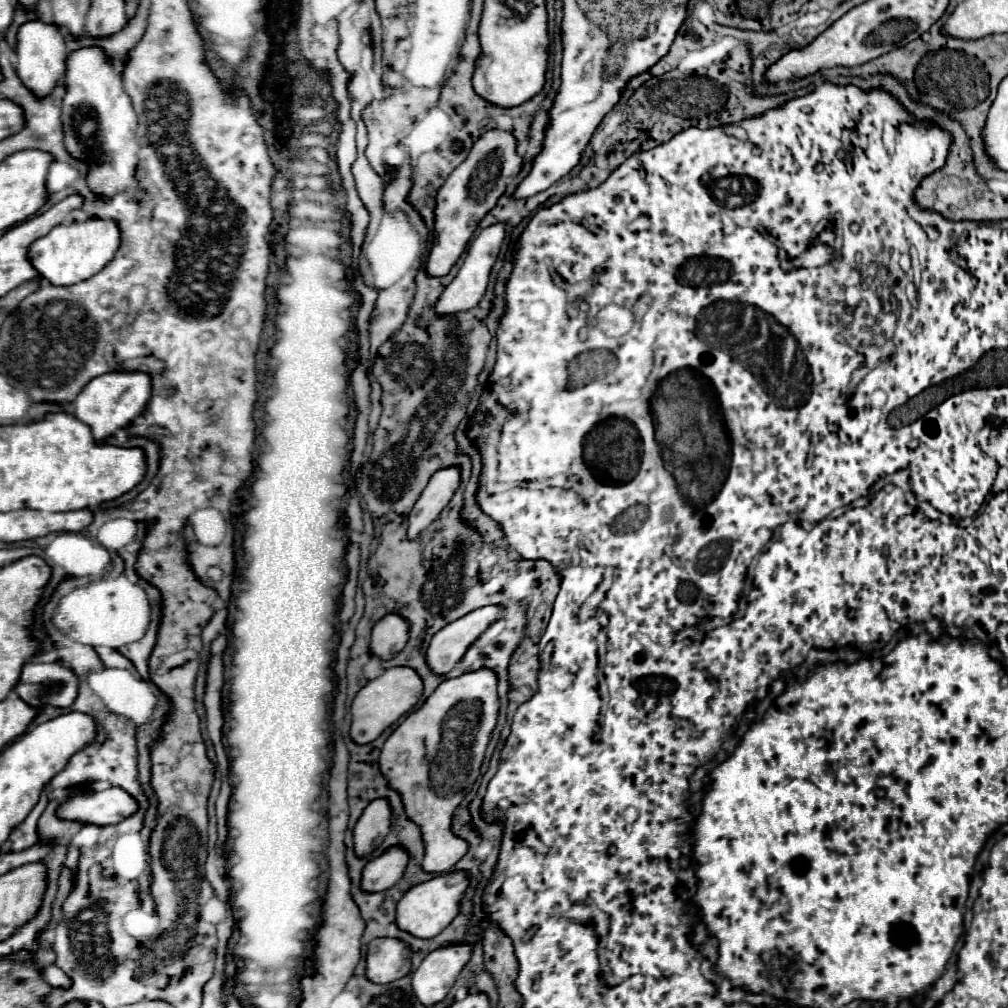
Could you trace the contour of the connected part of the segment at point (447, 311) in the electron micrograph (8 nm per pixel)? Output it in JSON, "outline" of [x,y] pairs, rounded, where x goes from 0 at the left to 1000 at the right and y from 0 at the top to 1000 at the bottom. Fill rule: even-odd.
{"outline":[[[490,222],[490,224],[484,224],[480,226],[474,236],[466,242],[464,246],[464,254],[460,256],[460,262],[458,266],[454,268],[452,276],[442,284],[442,288],[437,292],[431,308],[433,308],[433,313],[448,313],[448,312],[454,312],[454,310],[464,310],[468,308],[480,294],[482,290],[482,284],[484,284],[484,274],[486,274],[486,268],[492,260],[492,254],[496,250],[496,242],[500,238],[500,222]]]}

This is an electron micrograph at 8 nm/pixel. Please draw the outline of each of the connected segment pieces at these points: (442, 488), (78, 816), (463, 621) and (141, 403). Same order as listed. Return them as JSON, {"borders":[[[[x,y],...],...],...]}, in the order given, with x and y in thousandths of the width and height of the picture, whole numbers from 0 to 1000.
{"borders":[[[[454,464],[435,466],[427,474],[419,492],[415,494],[415,498],[411,500],[411,504],[405,510],[405,536],[415,534],[415,530],[419,526],[423,526],[437,512],[437,508],[444,502],[444,498],[450,492],[454,482],[456,482]]],[[[111,780],[99,786],[73,786],[58,800],[56,810],[81,817],[107,819],[131,810],[135,802],[135,794],[129,788]]],[[[496,601],[474,603],[433,627],[423,645],[423,659],[427,665],[433,671],[444,669],[462,649],[464,641],[494,613],[496,605]]],[[[107,369],[107,371],[101,371],[97,375],[89,377],[89,381],[85,381],[85,385],[75,393],[71,403],[73,403],[75,415],[81,417],[83,421],[87,421],[91,425],[93,437],[97,437],[97,440],[101,440],[107,433],[111,433],[119,425],[125,425],[129,421],[129,417],[133,417],[137,411],[143,409],[149,389],[151,389],[151,377],[147,371]]]]}

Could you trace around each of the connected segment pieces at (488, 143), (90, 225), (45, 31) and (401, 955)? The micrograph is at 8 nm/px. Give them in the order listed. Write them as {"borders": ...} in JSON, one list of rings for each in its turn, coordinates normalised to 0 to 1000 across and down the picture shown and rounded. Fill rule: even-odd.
{"borders":[[[[484,129],[470,143],[464,157],[444,175],[444,179],[433,190],[431,204],[431,242],[423,260],[423,272],[437,276],[446,270],[456,252],[462,248],[474,220],[492,204],[500,192],[504,177],[514,173],[518,155],[512,151],[512,139],[508,131]]],[[[89,216],[83,220],[54,224],[46,234],[30,242],[28,254],[30,262],[34,262],[34,266],[38,268],[40,276],[48,278],[54,284],[71,284],[99,270],[111,258],[117,244],[119,244],[119,228],[115,220]]],[[[26,22],[20,32],[18,32],[18,48],[16,48],[16,56],[18,56],[18,75],[22,79],[22,83],[34,93],[38,95],[38,99],[48,97],[52,93],[52,89],[58,83],[65,81],[65,44],[64,37],[67,34],[65,29],[58,30],[55,26],[44,24],[44,22]]],[[[373,931],[363,944],[363,970],[385,976],[407,966],[407,940],[391,931]]]]}

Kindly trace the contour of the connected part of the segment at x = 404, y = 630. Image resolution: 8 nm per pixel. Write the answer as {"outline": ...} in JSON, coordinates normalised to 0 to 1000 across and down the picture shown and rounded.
{"outline":[[[385,609],[381,611],[369,625],[369,637],[367,637],[367,647],[375,655],[387,655],[391,653],[403,639],[407,627],[407,619],[395,611],[395,609]]]}

